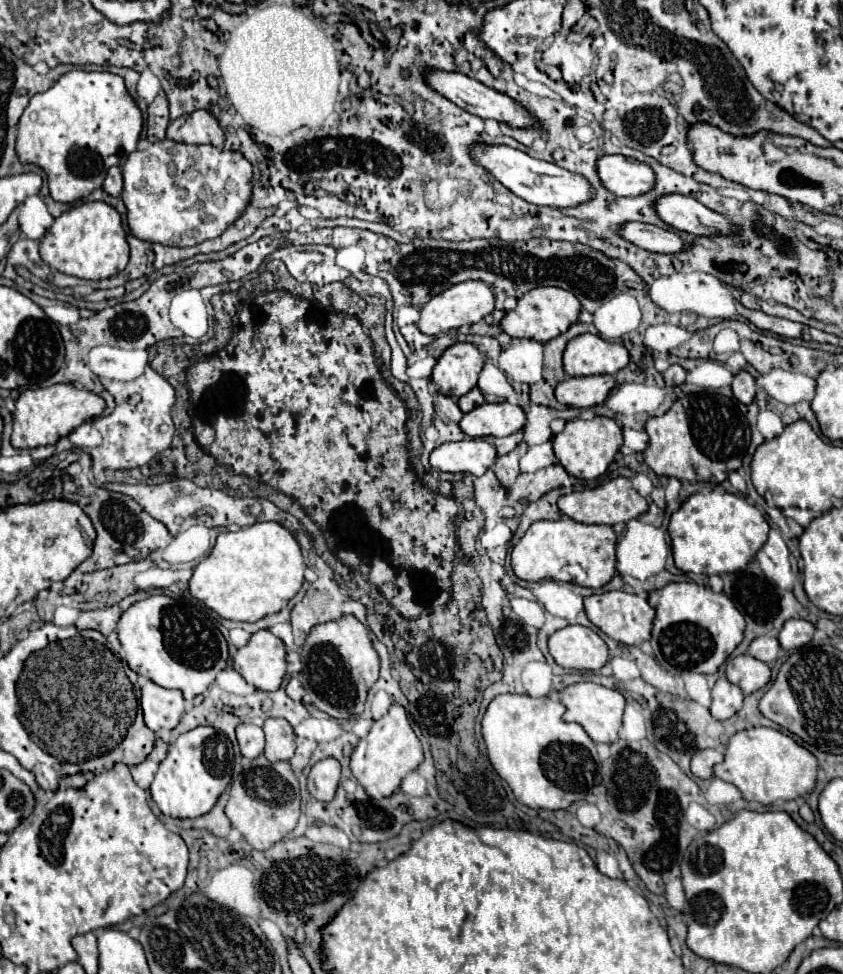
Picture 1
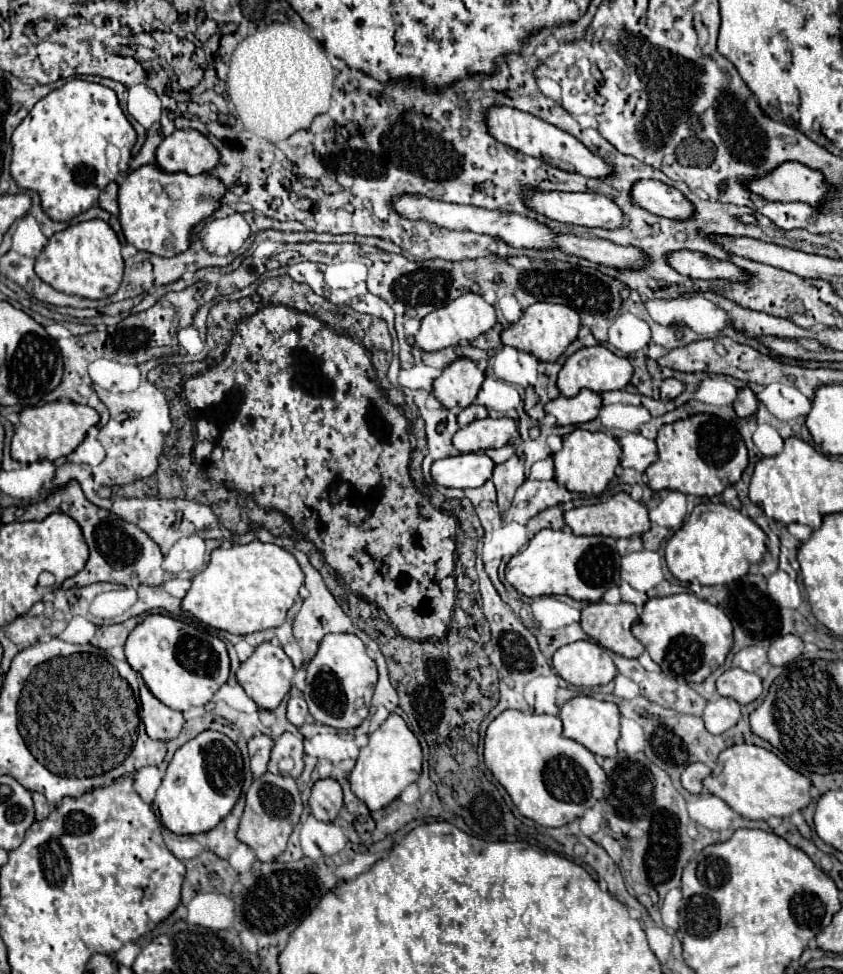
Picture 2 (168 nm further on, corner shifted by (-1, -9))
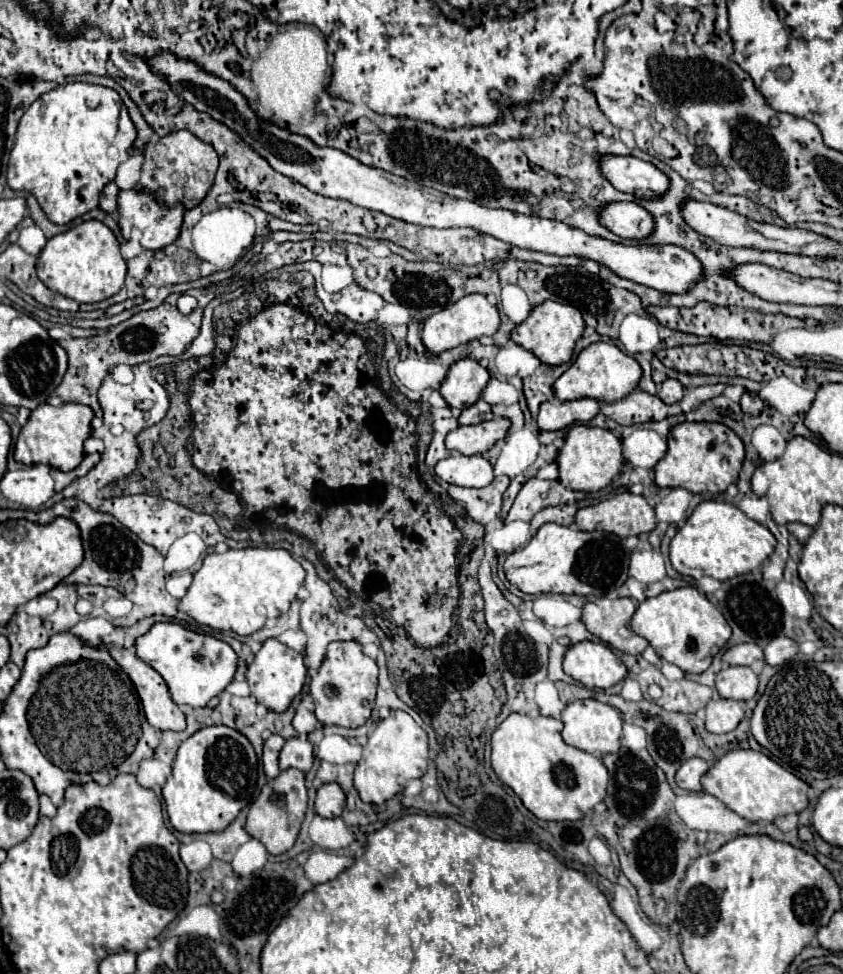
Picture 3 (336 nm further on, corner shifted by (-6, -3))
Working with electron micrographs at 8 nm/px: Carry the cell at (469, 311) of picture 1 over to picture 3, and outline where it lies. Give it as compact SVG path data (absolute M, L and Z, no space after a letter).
M474 293L474 295L462 297L454 305L450 305L446 309L434 313L432 317L428 317L424 321L424 329L422 329L422 335L420 337L422 337L424 347L430 353L438 355L442 351L448 351L448 349L454 349L458 345L464 345L464 343L468 343L472 339L480 339L484 335L490 335L492 337L498 331L498 327L500 327L498 309L488 303L486 295L476 295Z

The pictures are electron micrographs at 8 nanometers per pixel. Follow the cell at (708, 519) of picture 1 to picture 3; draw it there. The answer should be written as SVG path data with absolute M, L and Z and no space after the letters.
M702 501L670 541L670 561L678 573L695 580L706 576L726 581L758 567L774 551L774 545L774 535L764 525L748 519L736 505Z

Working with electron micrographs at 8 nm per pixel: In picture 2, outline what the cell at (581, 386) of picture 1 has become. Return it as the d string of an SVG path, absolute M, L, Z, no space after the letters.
M581 389L575 397L557 397L545 405L545 413L557 417L557 425L577 425L593 421L601 411L601 395Z

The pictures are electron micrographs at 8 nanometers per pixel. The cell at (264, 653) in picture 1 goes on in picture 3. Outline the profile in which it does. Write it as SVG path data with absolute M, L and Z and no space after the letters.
M268 639L264 641L262 649L256 653L252 665L248 665L246 673L250 693L256 697L258 703L262 703L266 709L282 713L290 707L292 699L302 691L304 681L306 681L306 665L304 665L304 655L292 651L278 639Z

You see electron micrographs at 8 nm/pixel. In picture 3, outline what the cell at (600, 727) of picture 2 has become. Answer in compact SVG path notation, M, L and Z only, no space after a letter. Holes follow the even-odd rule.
M582 699L582 701L568 703L566 709L562 711L562 723L564 723L562 739L564 739L564 743L568 743L572 747L578 747L578 749L592 753L592 755L618 753L618 749L620 749L622 717L610 705L604 705L596 699ZM596 751L600 751L600 753L596 753Z

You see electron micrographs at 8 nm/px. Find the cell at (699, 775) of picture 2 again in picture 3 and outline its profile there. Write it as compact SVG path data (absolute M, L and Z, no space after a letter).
M688 759L676 771L676 785L686 791L700 791L700 779L708 771L708 763L704 759Z

